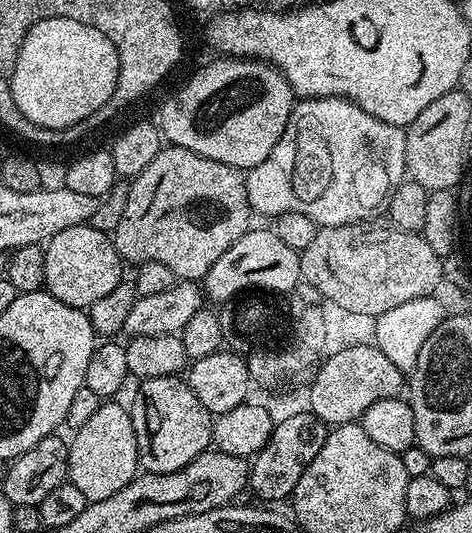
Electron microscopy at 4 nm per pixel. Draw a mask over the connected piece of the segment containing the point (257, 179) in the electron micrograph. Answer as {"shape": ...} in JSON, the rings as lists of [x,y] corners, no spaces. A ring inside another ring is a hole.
{"shape":[[[304,98],[291,109],[289,124],[281,132],[281,140],[273,144],[273,152],[246,171],[247,195],[256,215],[301,212],[309,216],[316,227],[344,226],[374,219],[379,209],[388,205],[391,193],[407,174],[407,132],[404,127],[377,120],[348,98]]]}

